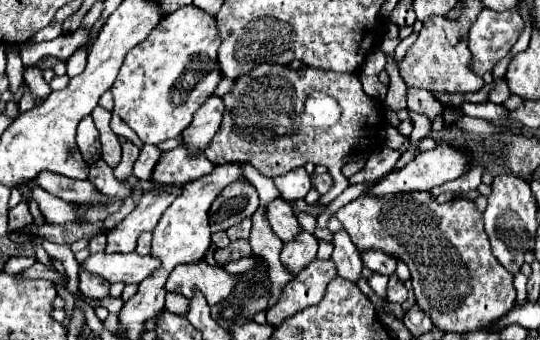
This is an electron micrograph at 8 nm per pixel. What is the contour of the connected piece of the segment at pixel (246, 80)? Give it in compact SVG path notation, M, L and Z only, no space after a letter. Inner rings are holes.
M272 65L272 71L264 77L258 77L258 67L250 73L238 77L234 81L234 89L222 97L226 105L226 113L218 133L214 135L210 147L206 149L206 157L214 165L234 163L234 161L250 161L260 173L266 177L286 175L294 167L302 167L306 163L326 165L333 178L332 188L321 195L318 203L327 206L349 185L341 173L342 157L360 149L368 149L378 143L378 133L382 129L382 109L362 91L362 83L352 73L330 73L318 69L290 69L286 65ZM314 93L326 93L334 97L342 109L340 121L328 129L304 129L296 135L278 135L268 143L262 143L262 113L300 113L304 101Z

